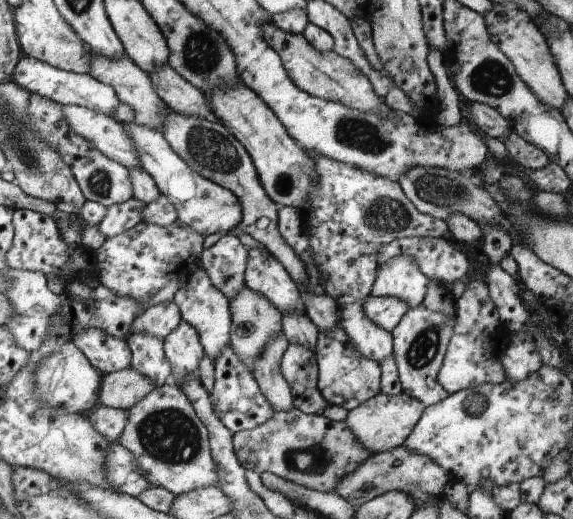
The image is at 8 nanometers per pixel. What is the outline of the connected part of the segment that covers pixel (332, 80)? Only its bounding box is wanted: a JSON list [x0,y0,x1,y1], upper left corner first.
[263,20,387,112]

